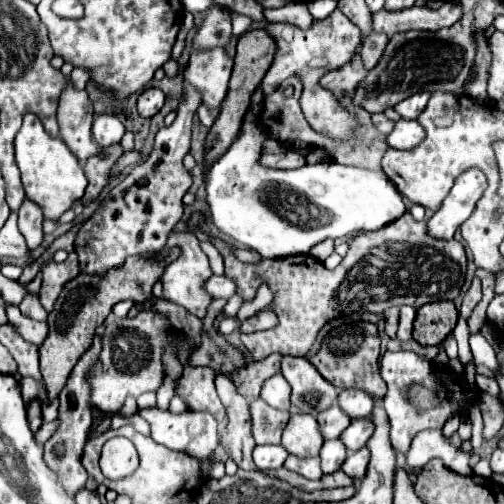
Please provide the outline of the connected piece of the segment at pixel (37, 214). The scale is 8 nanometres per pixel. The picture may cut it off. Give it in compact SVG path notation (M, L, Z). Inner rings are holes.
M26 198L18 212L18 228L20 228L22 236L26 238L28 250L34 250L42 242L42 236L44 236L42 222L44 222L42 210L38 208L38 204L34 204L32 200Z

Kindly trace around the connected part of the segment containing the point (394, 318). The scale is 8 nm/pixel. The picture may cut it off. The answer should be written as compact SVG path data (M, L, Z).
M388 308L384 312L384 322L386 322L386 332L390 338L396 338L396 326L398 326L398 308Z

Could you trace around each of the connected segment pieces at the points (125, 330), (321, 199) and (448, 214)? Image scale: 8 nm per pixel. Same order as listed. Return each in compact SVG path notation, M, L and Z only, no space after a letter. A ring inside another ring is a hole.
M140 312L134 318L106 320L102 352L88 378L92 386L92 404L108 414L118 414L126 396L140 396L142 392L158 390L164 378L162 346L168 332L168 320L156 312Z
M256 90L252 96L250 110L242 124L242 136L220 156L212 168L206 172L206 202L210 206L214 226L232 238L238 246L256 250L262 258L286 258L296 254L308 254L308 250L326 240L340 238L346 234L378 230L406 212L402 194L394 188L384 172L372 172L356 166L342 166L336 162L306 164L296 170L270 170L258 164L262 154L262 142L266 138L258 116L262 108L262 92Z
M468 168L462 172L450 194L444 198L440 208L428 220L428 230L434 238L452 238L460 224L474 212L476 200L488 188L488 180L480 168Z

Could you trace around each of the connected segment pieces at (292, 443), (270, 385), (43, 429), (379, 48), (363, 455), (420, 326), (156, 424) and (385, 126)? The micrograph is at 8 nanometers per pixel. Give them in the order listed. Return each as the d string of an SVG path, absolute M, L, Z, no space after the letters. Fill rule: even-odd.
M294 414L290 416L284 434L282 446L294 456L316 456L324 444L324 438L318 430L318 422L310 414Z
M278 372L270 380L264 382L260 398L278 410L288 410L290 408L290 384L286 384L286 378Z
M56 420L56 422L52 422L52 424L42 424L40 426L40 430L36 432L36 440L40 442L40 444L44 444L46 440L50 440L52 438L52 434L58 430L58 426L60 426L60 420Z
M372 32L370 36L366 36L366 40L362 42L362 60L364 60L364 66L368 70L376 68L378 60L382 58L382 52L386 50L386 44L388 44L388 36L386 34Z
M360 448L360 450L352 452L352 454L348 454L346 462L342 464L342 470L352 478L362 480L364 474L366 474L368 462L370 462L370 450L368 448Z
M432 302L416 310L414 340L424 346L438 346L452 334L458 320L458 310L454 302Z
M154 406L154 408L142 408L138 414L150 424L150 430L152 430L150 436L158 444L162 444L166 448L172 448L172 450L186 452L194 458L200 458L200 460L208 458L220 442L216 420L214 420L214 416L210 416L210 412L192 412L192 410L188 410L188 412L182 412L182 414L174 414L170 410L162 410L162 408Z
M372 114L372 122L374 122L374 126L376 126L380 132L384 132L384 134L390 134L392 128L394 128L394 122L388 120L384 114Z

